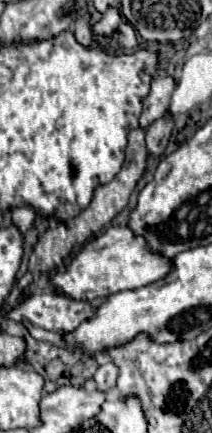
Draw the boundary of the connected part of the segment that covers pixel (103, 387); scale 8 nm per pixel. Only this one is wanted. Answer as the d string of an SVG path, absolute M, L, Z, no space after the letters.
M113 361L99 365L99 369L97 369L97 373L95 373L93 379L95 379L99 391L103 391L103 393L113 391L117 387L115 385L115 381L117 381L117 365Z

